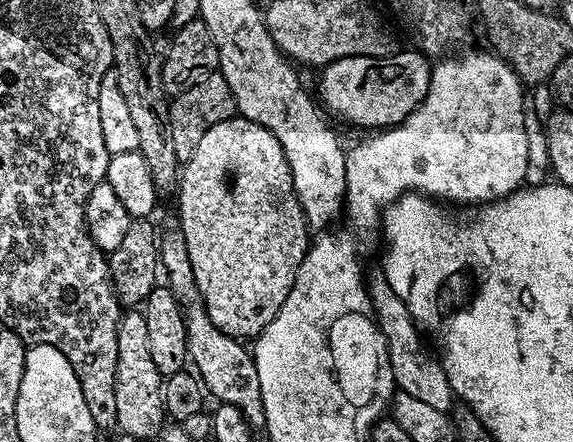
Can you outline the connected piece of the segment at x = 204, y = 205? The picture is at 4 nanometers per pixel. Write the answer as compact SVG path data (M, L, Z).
M242 117L213 125L213 129L201 137L193 157L182 164L178 199L177 226L185 237L193 277L209 321L213 321L221 333L240 341L262 335L273 317L277 317L281 305L285 305L285 297L289 297L289 289L309 246L307 218L299 204L281 141L277 141L269 129Z

